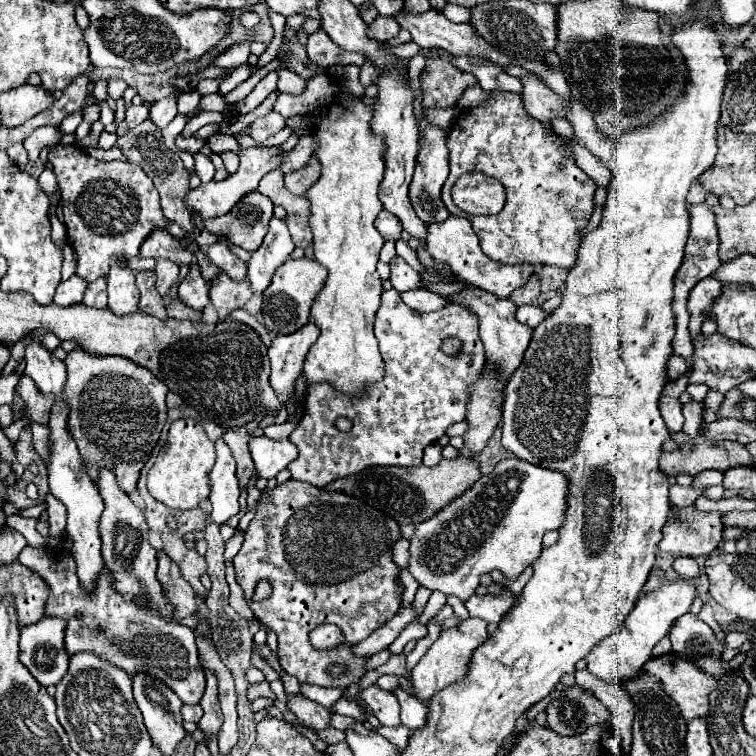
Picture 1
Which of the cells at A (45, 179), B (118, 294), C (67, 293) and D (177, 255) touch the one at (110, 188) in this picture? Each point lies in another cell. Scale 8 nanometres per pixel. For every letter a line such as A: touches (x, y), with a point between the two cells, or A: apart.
A: touches (56, 179)
B: touches (118, 257)
C: touches (81, 278)
D: touches (148, 234)

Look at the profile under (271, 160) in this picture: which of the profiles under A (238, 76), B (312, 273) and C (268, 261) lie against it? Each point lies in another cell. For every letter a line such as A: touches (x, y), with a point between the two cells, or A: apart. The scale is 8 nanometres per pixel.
A: apart
B: apart
C: apart

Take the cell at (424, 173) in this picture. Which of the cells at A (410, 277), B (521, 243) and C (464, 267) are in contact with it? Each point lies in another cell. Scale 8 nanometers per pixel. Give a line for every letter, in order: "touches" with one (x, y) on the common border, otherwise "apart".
A: apart
B: touches (448, 173)
C: touches (439, 221)

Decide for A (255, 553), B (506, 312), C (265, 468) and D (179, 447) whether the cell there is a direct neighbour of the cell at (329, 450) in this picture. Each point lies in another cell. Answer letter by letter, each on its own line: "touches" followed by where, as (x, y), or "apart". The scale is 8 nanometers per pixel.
A: touches (306, 482)
B: touches (478, 329)
C: touches (297, 452)
D: apart

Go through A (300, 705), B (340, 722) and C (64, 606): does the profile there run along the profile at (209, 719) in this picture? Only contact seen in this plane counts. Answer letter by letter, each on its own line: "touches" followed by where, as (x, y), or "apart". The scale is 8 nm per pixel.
A: apart
B: apart
C: touches (205, 686)

